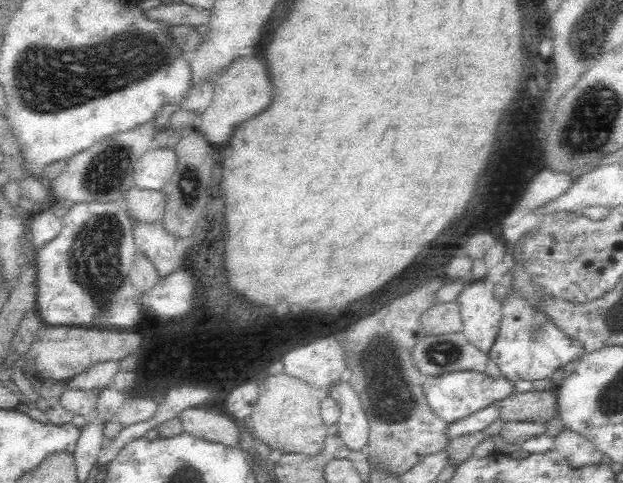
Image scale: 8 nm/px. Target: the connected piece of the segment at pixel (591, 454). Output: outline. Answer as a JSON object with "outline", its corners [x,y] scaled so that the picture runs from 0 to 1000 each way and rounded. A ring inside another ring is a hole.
{"outline":[[[904,890],[889,905],[889,928],[913,957],[917,967],[965,961],[970,938],[949,911],[921,892]]]}

